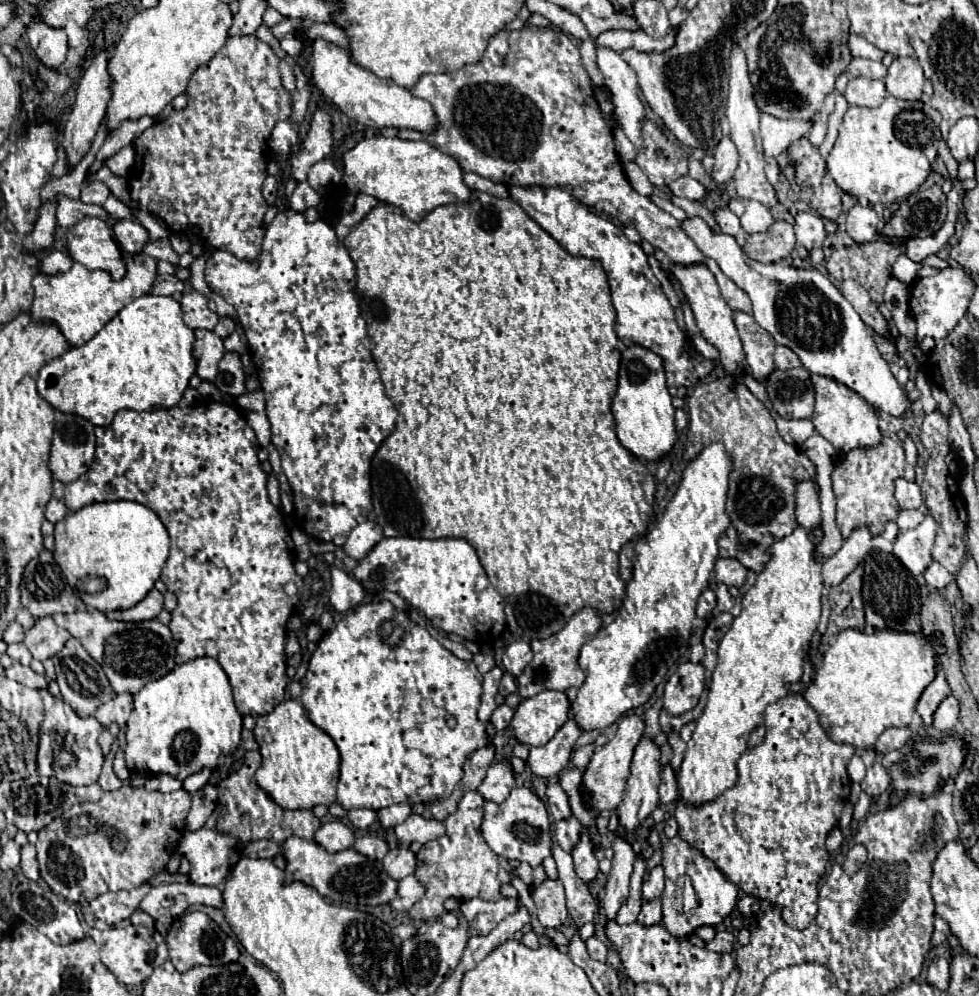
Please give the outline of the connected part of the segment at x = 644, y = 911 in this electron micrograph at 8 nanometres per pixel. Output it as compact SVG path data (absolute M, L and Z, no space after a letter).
M653 899L653 901L645 903L641 907L641 913L637 917L637 923L639 925L645 925L645 927L655 925L655 923L661 923L661 901L659 899Z

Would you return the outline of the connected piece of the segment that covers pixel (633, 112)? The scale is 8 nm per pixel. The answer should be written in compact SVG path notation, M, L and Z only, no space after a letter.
M597 47L597 67L605 79L605 85L613 93L617 125L625 131L633 145L641 145L641 119L645 117L645 109L639 99L633 69L617 51L607 47Z

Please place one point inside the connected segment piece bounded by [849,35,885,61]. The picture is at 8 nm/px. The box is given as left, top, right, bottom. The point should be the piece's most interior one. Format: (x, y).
(859, 47)

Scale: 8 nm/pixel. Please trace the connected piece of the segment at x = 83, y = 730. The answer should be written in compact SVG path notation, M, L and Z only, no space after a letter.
M41 689L45 719L39 723L39 747L37 747L37 773L43 777L57 777L61 783L69 783L75 787L91 785L97 781L103 765L103 753L97 743L101 735L101 723L95 717L81 719L65 705L55 699L47 689Z

